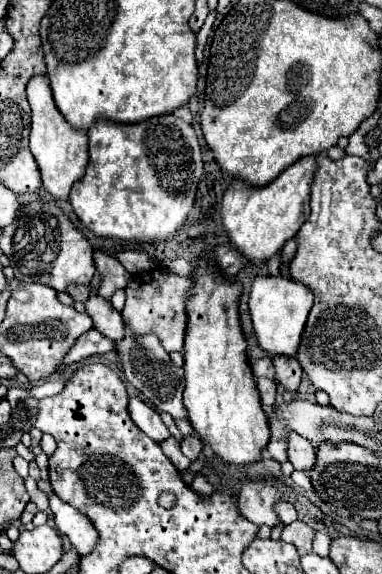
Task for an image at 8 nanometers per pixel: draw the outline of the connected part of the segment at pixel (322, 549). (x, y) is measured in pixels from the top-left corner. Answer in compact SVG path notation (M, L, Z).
M315 533L315 537L313 537L313 551L317 555L321 555L321 557L327 557L329 555L329 543L331 543L331 539L327 535Z

